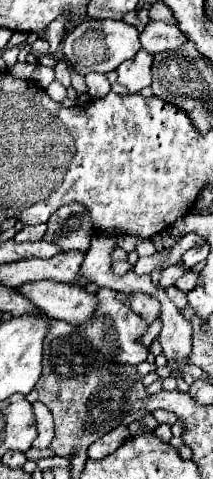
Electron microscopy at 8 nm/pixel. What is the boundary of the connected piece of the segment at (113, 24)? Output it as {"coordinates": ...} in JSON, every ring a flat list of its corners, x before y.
{"coordinates":[[84,20,62,42,64,58,78,74,110,72,130,60,140,50,138,30,122,20]]}

